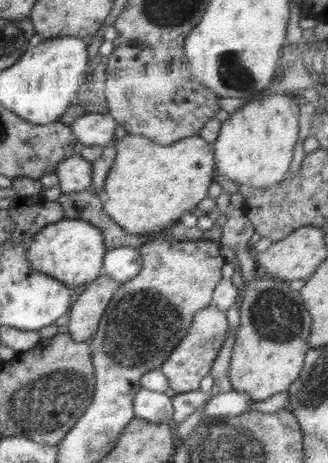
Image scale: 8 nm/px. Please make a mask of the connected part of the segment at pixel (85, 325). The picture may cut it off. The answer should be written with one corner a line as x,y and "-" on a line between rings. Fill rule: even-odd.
101,275
85,286
84,292
71,306
68,334
74,342
94,338
102,315
121,283

